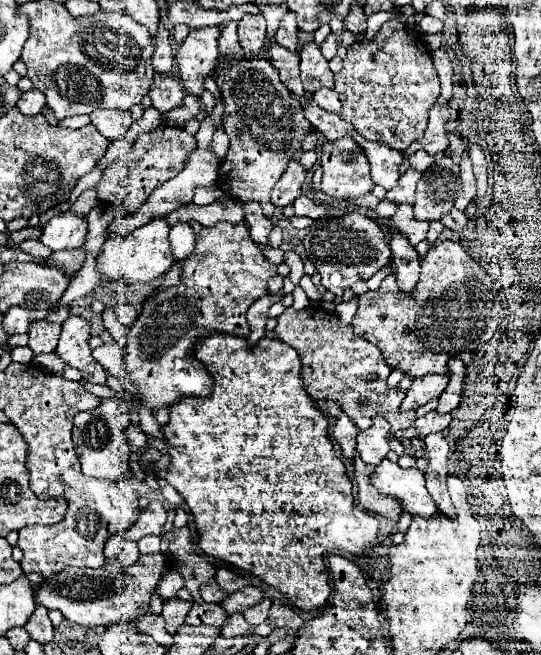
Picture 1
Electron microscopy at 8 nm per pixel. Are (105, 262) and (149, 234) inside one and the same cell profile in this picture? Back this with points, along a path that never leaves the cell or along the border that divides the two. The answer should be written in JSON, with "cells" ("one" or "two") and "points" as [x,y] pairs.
{"cells":"one","points":[[133,261]]}

